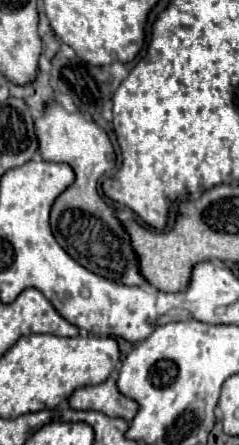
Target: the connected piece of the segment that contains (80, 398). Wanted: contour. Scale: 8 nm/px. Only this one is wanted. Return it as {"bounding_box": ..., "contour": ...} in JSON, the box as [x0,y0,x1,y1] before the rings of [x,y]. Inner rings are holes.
{"bounding_box":[68,378,140,422],"contour":[[[108,378],[104,384],[98,386],[86,386],[76,390],[68,402],[74,410],[96,410],[112,418],[124,418],[128,422],[140,410],[136,400],[118,392],[114,378]]]}

